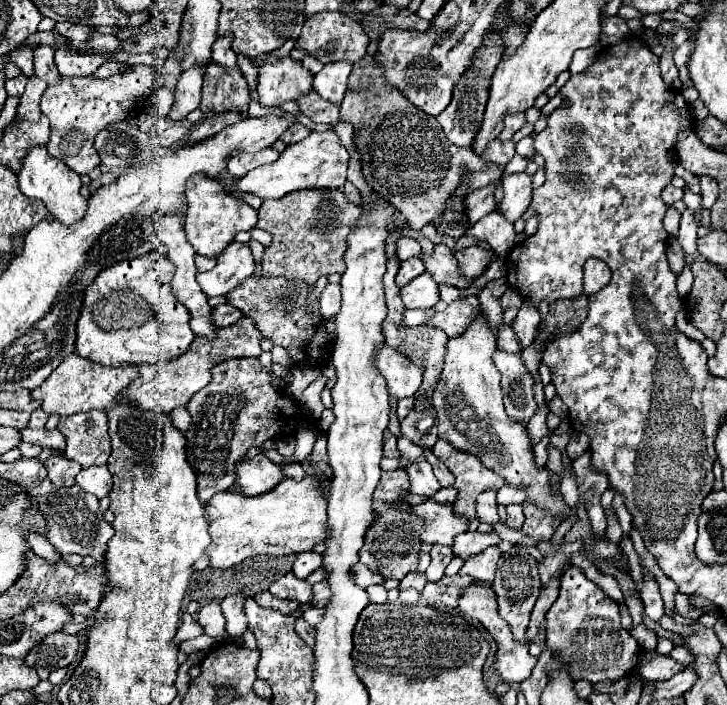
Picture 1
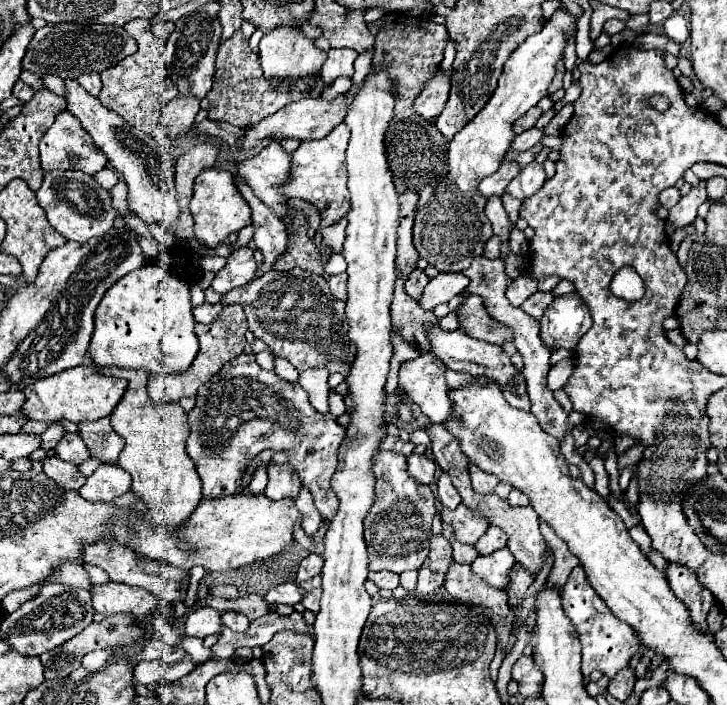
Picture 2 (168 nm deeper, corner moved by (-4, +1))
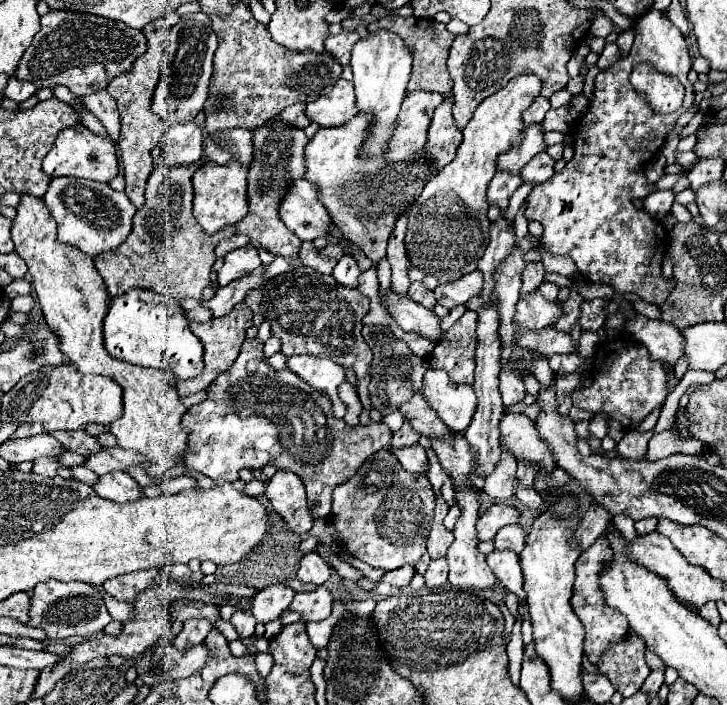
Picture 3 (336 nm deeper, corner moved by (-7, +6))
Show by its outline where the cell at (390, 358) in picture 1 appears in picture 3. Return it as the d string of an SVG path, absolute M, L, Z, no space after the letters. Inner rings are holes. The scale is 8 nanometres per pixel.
M428 365L420 393L428 407L434 409L438 417L448 427L452 427L452 431L464 431L464 427L468 427L472 411L476 409L476 395L472 385L454 383L444 369Z

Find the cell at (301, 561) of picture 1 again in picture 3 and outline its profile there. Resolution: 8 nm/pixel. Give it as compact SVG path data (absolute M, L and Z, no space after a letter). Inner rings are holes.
M316 551L302 557L300 569L298 569L298 579L300 581L322 585L328 577L330 577L330 567Z

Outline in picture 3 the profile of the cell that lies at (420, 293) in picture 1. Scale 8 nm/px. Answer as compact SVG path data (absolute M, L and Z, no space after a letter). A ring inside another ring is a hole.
M472 271L452 283L442 283L434 289L436 301L448 309L452 309L454 305L466 303L470 297L478 295L482 287L482 275L480 271Z

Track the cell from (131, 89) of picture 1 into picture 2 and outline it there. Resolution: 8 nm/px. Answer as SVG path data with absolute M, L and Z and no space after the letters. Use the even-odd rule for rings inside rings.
M63 112L57 116L55 124L41 138L41 166L45 172L49 170L81 170L91 176L101 172L107 166L107 156L93 144L93 138L81 128L81 122L71 114Z

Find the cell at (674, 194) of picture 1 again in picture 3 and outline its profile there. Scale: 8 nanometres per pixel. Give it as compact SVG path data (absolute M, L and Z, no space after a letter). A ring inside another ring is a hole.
M666 189L666 191L652 191L652 195L648 195L644 199L644 207L646 211L656 219L656 221L662 221L664 215L670 211L674 203L674 191L672 189Z

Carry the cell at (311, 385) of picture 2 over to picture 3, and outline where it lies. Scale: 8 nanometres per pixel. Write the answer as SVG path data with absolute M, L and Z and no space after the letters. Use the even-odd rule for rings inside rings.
M296 355L288 359L288 369L294 371L300 379L304 379L310 387L328 395L332 401L332 415L336 415L338 419L344 417L346 405L340 401L336 393L338 385L344 381L344 367L340 367L332 359Z

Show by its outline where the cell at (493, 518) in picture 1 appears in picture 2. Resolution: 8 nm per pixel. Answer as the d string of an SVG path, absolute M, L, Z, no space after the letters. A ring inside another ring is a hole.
M469 464L469 474L471 474L471 482L473 482L473 490L475 492L489 494L499 484L497 476L487 474L487 472L481 472L481 468L477 468L477 464Z

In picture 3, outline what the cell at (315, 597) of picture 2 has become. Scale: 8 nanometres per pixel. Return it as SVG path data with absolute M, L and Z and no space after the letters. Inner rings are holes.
M320 585L312 593L296 593L290 609L302 613L304 621L308 623L308 621L326 619L330 615L330 611L332 611L332 603L334 603L332 593L324 585Z

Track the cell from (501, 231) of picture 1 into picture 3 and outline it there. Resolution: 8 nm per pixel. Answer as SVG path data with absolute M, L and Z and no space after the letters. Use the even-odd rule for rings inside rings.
M498 171L494 175L494 179L488 185L488 203L496 205L500 211L504 211L508 207L508 199L510 195L520 187L520 175L504 175L502 171Z

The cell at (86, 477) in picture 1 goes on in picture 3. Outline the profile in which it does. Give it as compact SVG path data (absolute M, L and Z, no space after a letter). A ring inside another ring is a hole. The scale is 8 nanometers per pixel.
M112 471L112 473L100 475L98 483L92 485L92 489L96 495L116 503L126 503L142 497L142 487L124 471Z

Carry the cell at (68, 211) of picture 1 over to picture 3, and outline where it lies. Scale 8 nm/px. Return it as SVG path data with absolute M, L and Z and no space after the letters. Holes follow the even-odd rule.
M54 177L44 195L44 203L58 223L58 239L80 247L90 257L116 249L130 235L136 213L136 207L132 207L124 193L114 191L108 183L82 177Z

